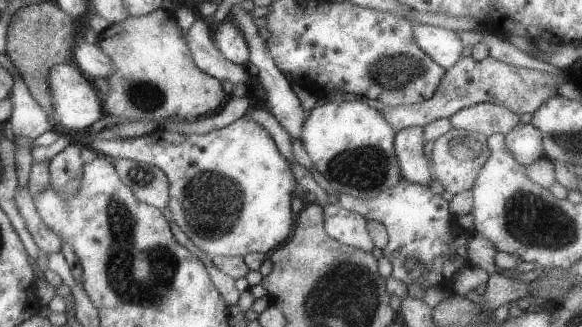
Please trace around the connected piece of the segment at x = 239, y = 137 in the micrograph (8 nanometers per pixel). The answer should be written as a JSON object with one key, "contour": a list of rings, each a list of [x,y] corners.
{"contour":[[[248,114],[205,134],[179,135],[158,127],[151,133],[136,138],[83,139],[80,145],[111,160],[129,158],[158,167],[168,179],[170,198],[167,207],[172,213],[172,220],[209,257],[243,257],[255,252],[268,254],[290,236],[293,228],[290,203],[299,194],[299,184],[293,178],[290,163],[279,154],[269,133]]]}

